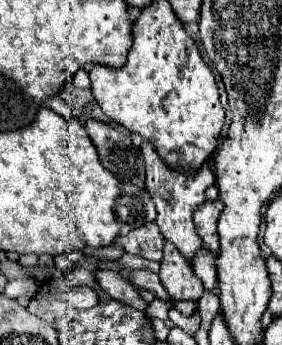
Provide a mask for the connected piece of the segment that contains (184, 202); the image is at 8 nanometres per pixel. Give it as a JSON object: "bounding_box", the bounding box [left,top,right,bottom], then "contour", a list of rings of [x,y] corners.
{"bounding_box":[140,140,216,260],"contour":[[[146,140],[142,142],[140,150],[144,154],[144,164],[146,164],[146,190],[152,196],[156,210],[158,210],[156,224],[158,224],[162,236],[166,240],[170,240],[182,252],[182,256],[186,256],[190,260],[202,246],[202,240],[200,240],[200,236],[196,234],[196,228],[194,228],[192,214],[206,200],[206,196],[204,196],[206,188],[216,182],[214,172],[210,168],[210,164],[204,164],[202,168],[198,168],[198,172],[170,170],[170,168],[166,168],[166,162],[160,160],[158,152],[154,152],[154,146]]]}

